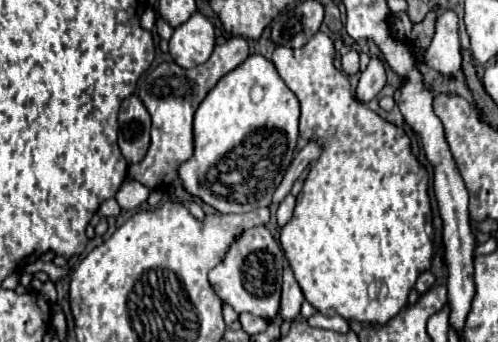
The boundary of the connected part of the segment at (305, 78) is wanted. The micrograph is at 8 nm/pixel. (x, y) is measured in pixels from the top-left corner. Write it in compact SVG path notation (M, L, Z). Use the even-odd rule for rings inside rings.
M318 31L318 33L316 33L316 35L314 35L314 37L312 37L312 39L310 39L302 49L288 49L288 47L276 47L276 49L274 49L272 63L276 65L276 69L278 69L280 77L282 77L282 81L286 83L286 87L288 87L288 89L298 97L298 101L300 101L300 137L302 137L302 139L306 139L306 141L316 139L316 141L320 141L320 143L324 145L324 151L322 151L322 155L320 155L320 159L316 159L316 161L312 163L312 167L310 167L310 173L308 173L308 177L306 177L306 181L304 181L302 193L296 197L296 209L294 209L292 219L282 227L280 245L282 245L284 253L286 253L286 257L288 257L288 263L290 263L290 267L292 267L292 271L294 271L294 277L296 277L296 281L298 281L298 285L300 285L300 289L302 289L304 297L306 297L306 301L308 301L308 303L312 303L312 305L314 305L322 315L328 315L328 317L332 317L332 315L340 315L340 317L344 317L344 319L348 319L348 321L364 323L364 325L384 325L386 321L390 321L392 317L396 317L396 315L400 313L400 309L406 305L406 301L408 301L408 293L410 293L410 289L414 287L414 283L416 283L416 279L418 279L418 275L430 269L430 261L432 261L432 253L434 253L434 245L432 245L432 239L434 239L434 227L432 227L432 213L430 213L430 201L428 201L428 175L426 175L426 169L424 169L424 167L418 163L418 159L412 155L408 135L406 135L400 127L396 127L396 125L392 125L392 123L382 121L382 119L378 117L378 113L370 111L368 107L364 107L362 103L358 103L358 101L350 95L350 83L348 83L348 77L346 77L342 71L338 71L338 69L334 67L334 55L336 55L336 51L334 51L334 43L332 43L332 39L330 39L328 35L324 35L322 31ZM368 293L378 293L378 295L381 295L382 299L370 299L370 297L368 297Z

